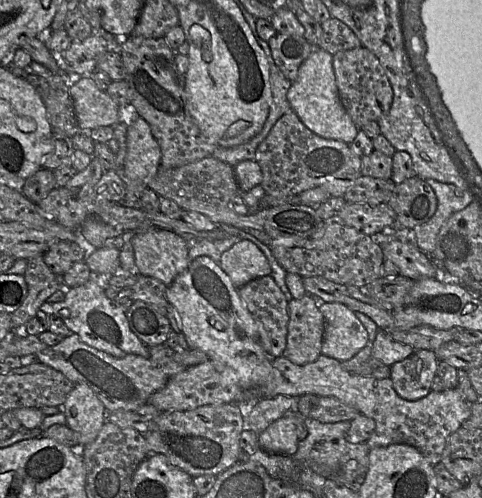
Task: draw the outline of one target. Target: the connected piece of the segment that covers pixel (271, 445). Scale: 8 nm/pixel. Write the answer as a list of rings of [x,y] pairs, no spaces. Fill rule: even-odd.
[[[291,412],[274,421],[259,434],[260,448],[274,454],[293,456],[298,450],[298,426],[305,419]]]

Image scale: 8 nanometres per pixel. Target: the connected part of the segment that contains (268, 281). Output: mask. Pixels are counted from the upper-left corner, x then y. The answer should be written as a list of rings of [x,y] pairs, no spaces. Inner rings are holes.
[[[269,275],[238,288],[245,307],[257,323],[258,341],[272,358],[283,356],[287,344],[288,300]]]

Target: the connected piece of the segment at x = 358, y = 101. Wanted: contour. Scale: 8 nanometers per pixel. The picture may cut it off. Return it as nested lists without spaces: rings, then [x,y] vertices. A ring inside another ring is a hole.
[[[361,46],[337,52],[333,55],[333,69],[341,102],[359,130],[388,113],[393,101],[393,90],[383,67],[368,49]]]

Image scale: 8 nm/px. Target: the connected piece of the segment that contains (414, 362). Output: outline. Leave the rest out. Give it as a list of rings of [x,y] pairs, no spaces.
[[[415,350],[408,358],[393,364],[390,379],[396,393],[408,401],[427,396],[432,391],[438,363],[433,351]]]

